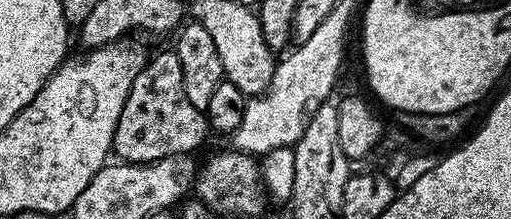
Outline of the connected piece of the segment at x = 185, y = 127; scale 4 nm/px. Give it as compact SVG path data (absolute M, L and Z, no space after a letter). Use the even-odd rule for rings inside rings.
M177 52L158 53L155 57L153 54L140 75L136 75L132 91L128 91L124 111L120 111L120 119L116 123L112 153L119 162L131 165L159 161L165 157L181 158L182 153L200 148L206 133L205 112L192 107L184 92L184 71L180 71Z

